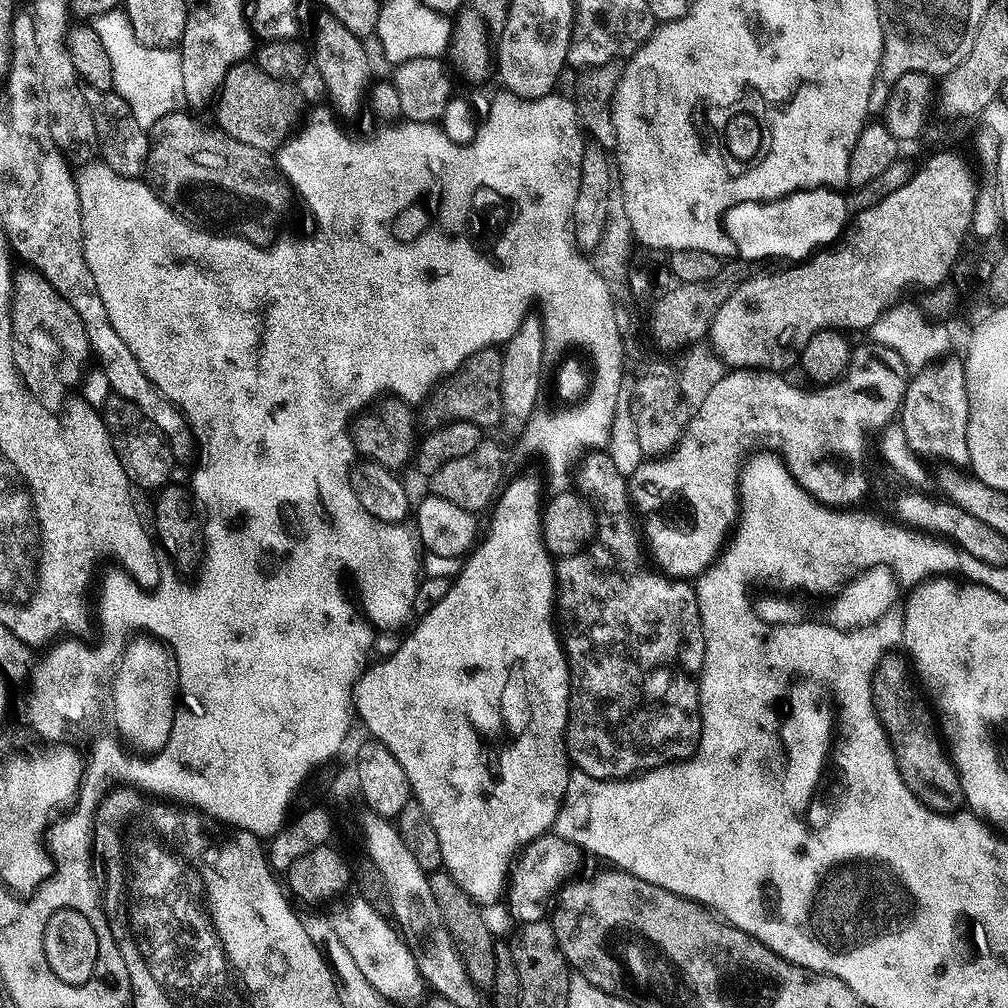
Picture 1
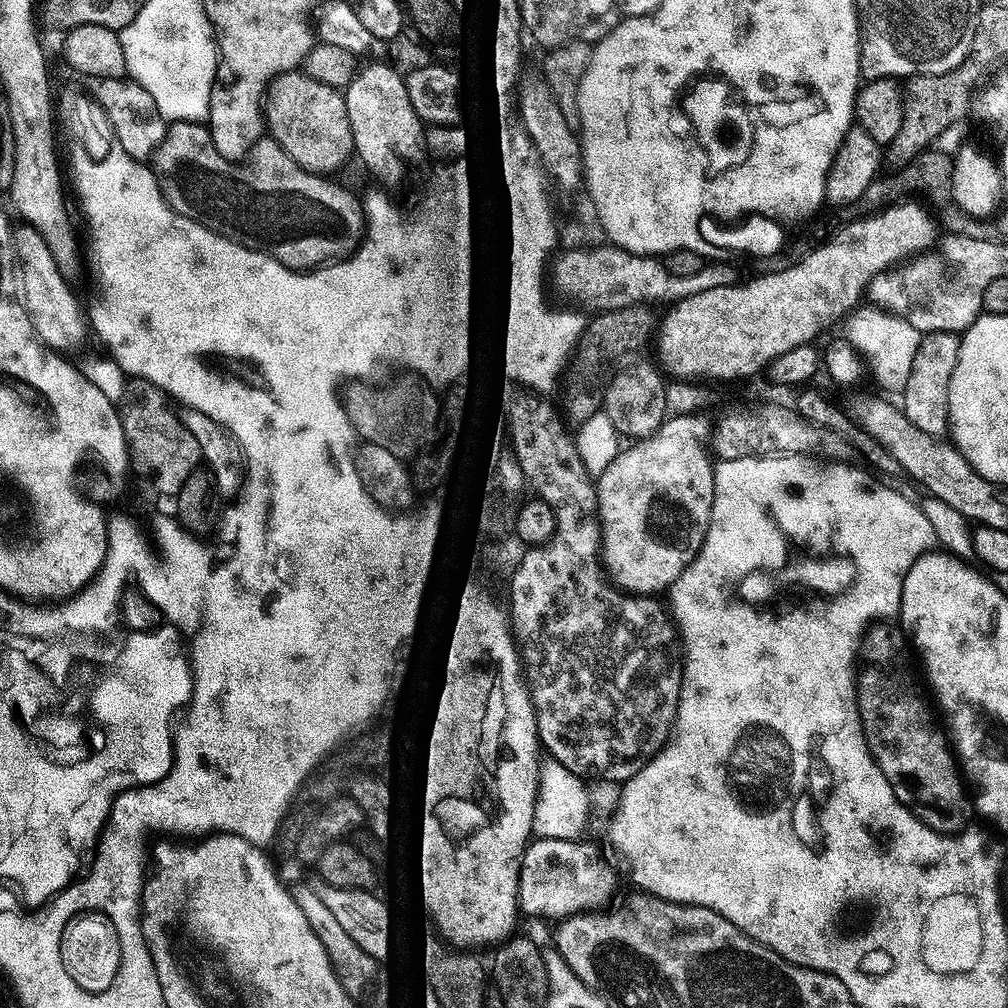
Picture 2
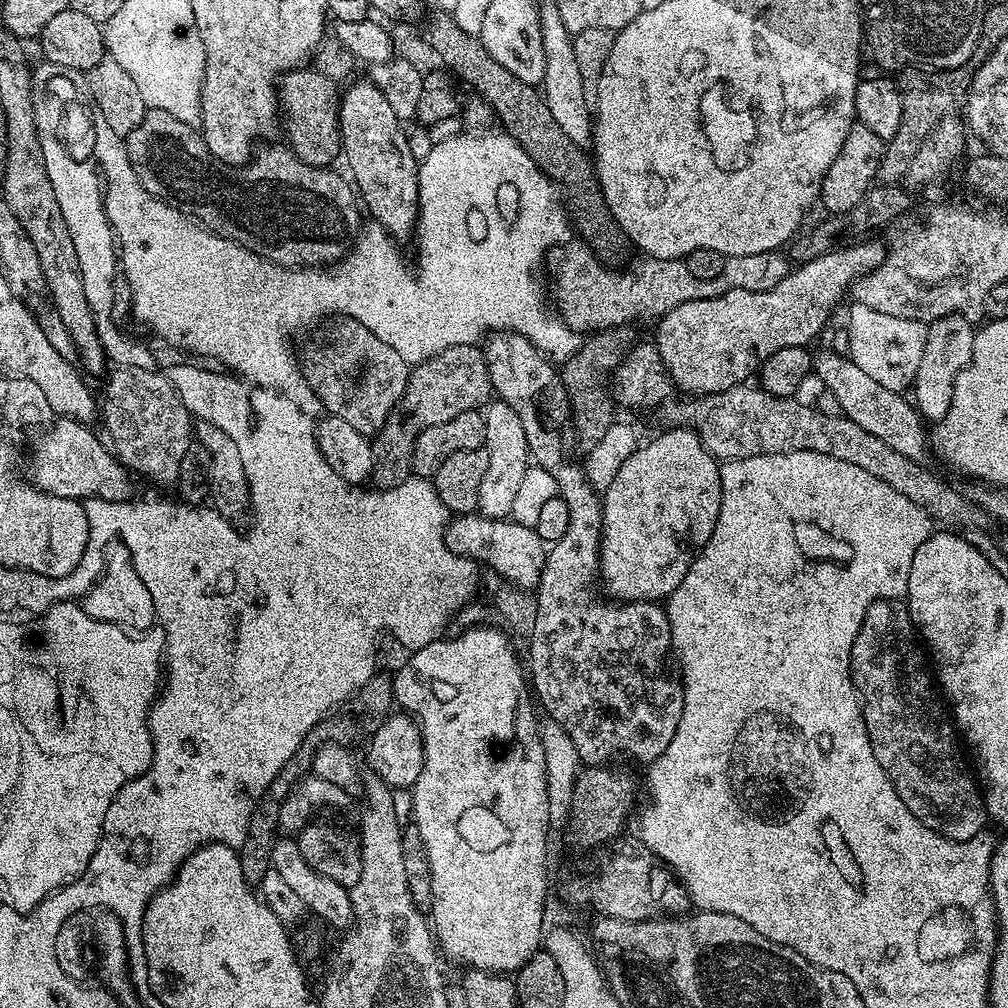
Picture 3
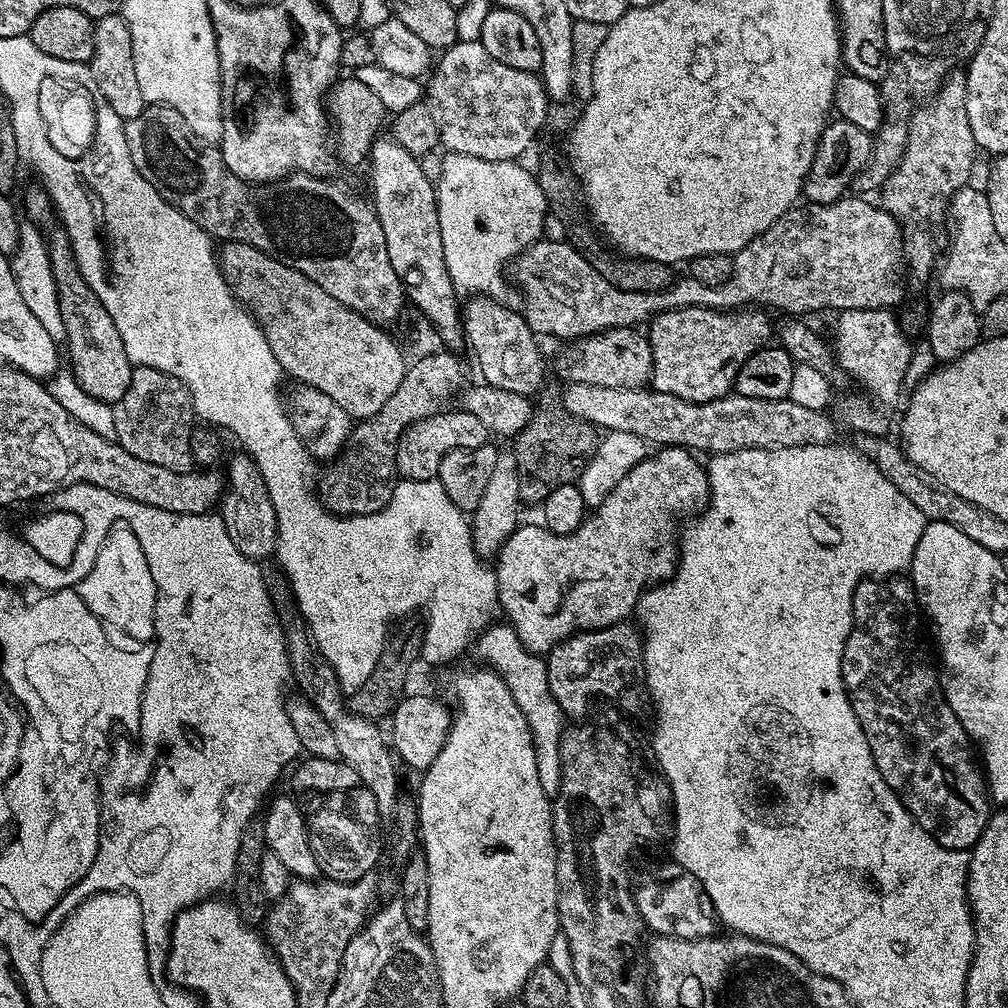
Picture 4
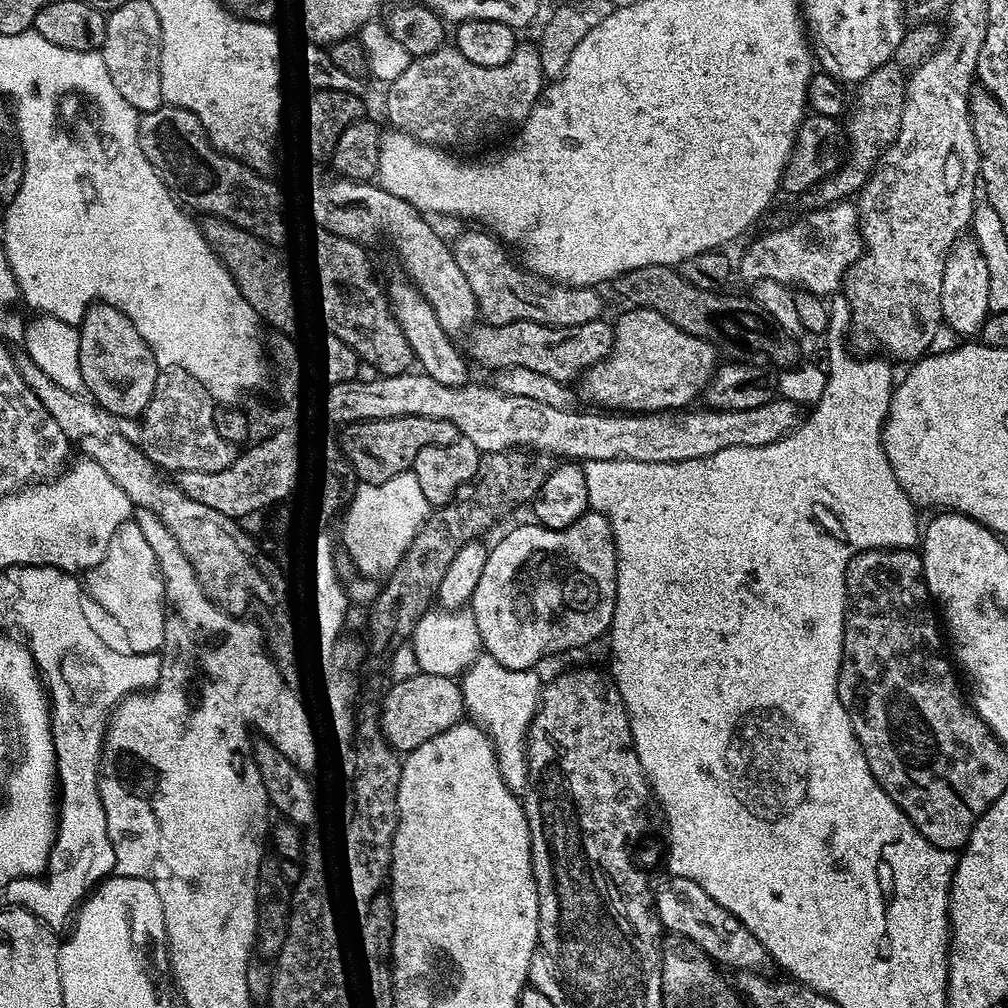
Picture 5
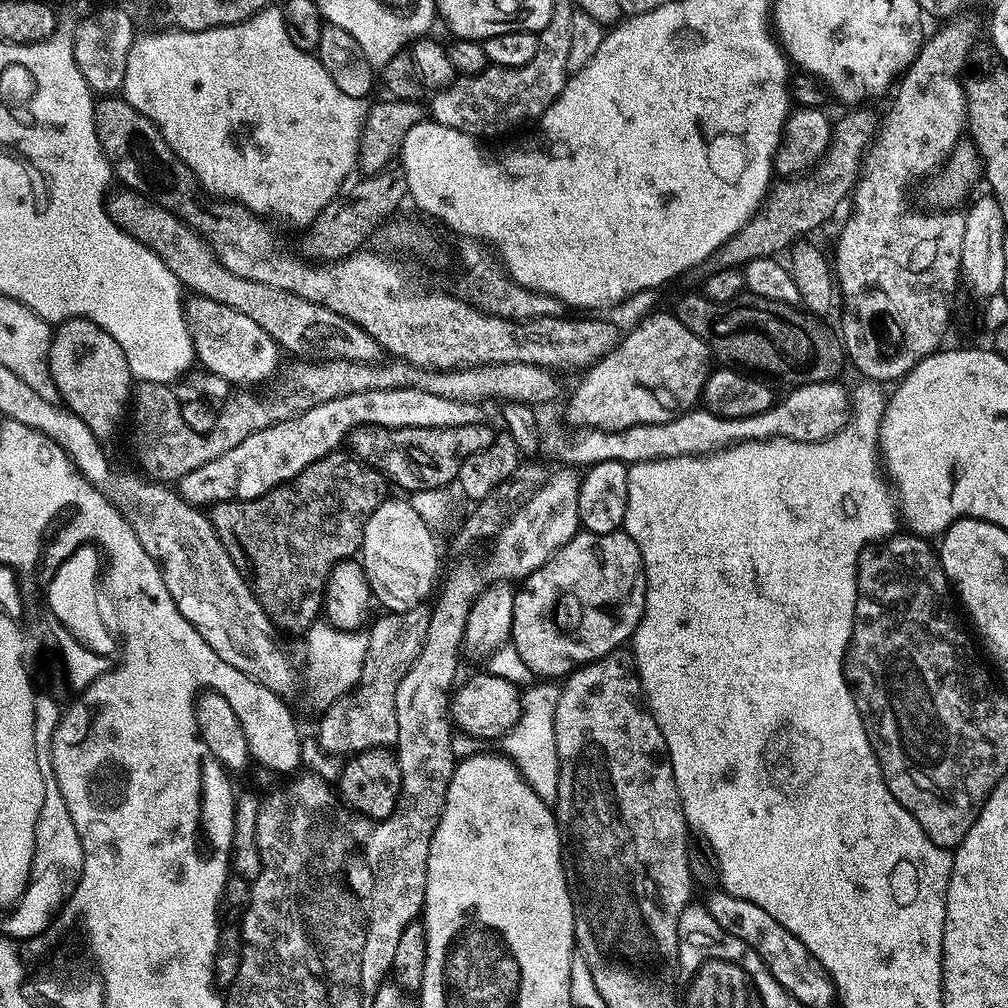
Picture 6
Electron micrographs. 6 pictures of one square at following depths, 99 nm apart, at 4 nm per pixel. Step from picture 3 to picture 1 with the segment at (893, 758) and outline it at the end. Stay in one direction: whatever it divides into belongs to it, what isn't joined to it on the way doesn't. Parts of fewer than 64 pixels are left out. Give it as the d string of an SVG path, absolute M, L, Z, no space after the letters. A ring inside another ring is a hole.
M896 655L883 656L876 667L876 673L872 676L872 705L892 744L892 753L906 786L910 786L912 793L929 808L937 811L955 809L961 799L960 779L957 778L956 769L946 755L945 745L934 727L934 716L929 705L927 708L916 697L917 689L910 679L909 661L903 655Z

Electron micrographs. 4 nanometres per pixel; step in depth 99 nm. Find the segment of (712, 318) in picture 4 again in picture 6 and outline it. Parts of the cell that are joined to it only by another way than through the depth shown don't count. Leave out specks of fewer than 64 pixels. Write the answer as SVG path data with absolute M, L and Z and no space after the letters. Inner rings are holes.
M656 312L648 316L637 328L623 333L616 349L606 354L583 373L580 385L568 400L568 416L573 425L586 428L601 428L617 432L622 428L639 424L661 424L678 418L684 412L693 411L704 394L704 383L708 380L710 349L695 336L674 314Z

